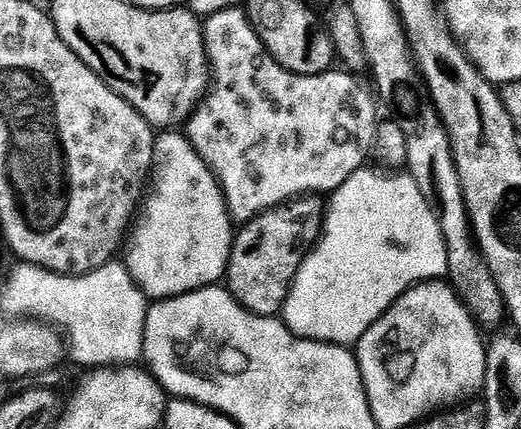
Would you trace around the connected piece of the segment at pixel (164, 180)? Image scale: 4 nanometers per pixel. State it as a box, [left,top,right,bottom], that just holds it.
[127,132,234,300]

